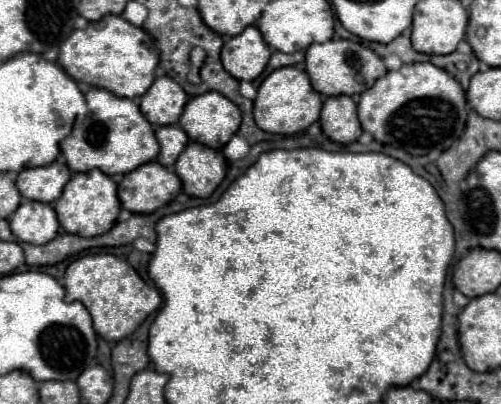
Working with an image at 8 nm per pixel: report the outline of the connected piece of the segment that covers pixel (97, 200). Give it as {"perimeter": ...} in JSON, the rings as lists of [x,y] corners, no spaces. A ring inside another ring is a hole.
{"perimeter":[[[97,169],[87,173],[75,173],[75,177],[69,179],[69,183],[63,189],[63,195],[55,203],[55,211],[61,227],[67,233],[81,235],[81,237],[103,235],[115,225],[121,211],[121,203],[117,199],[117,183],[109,175]]]}

